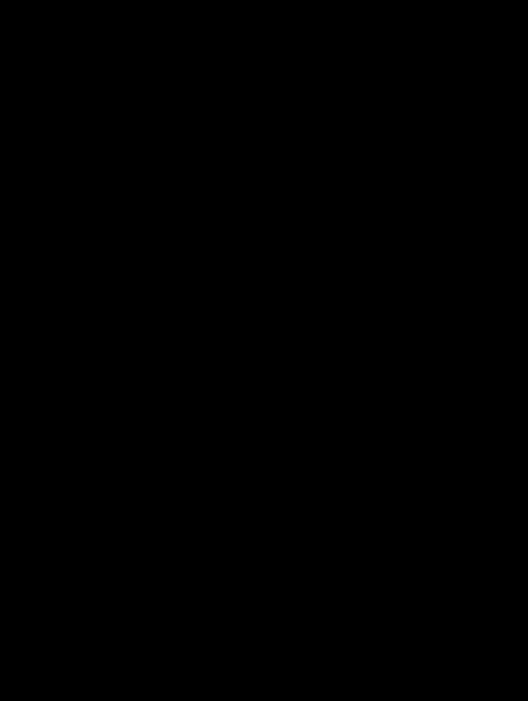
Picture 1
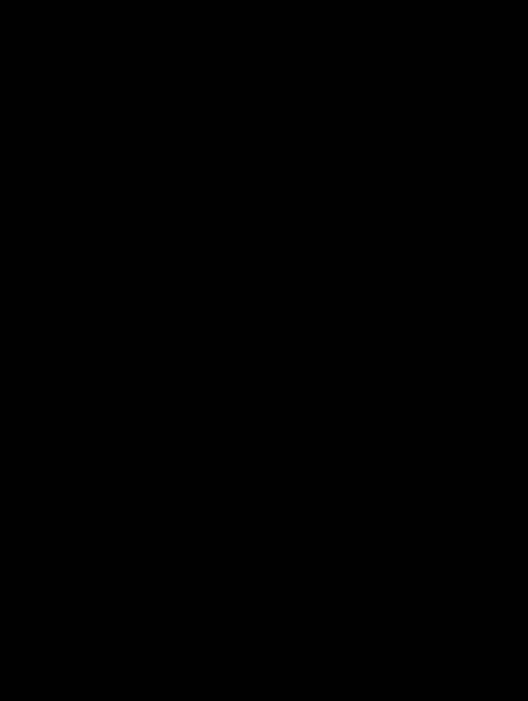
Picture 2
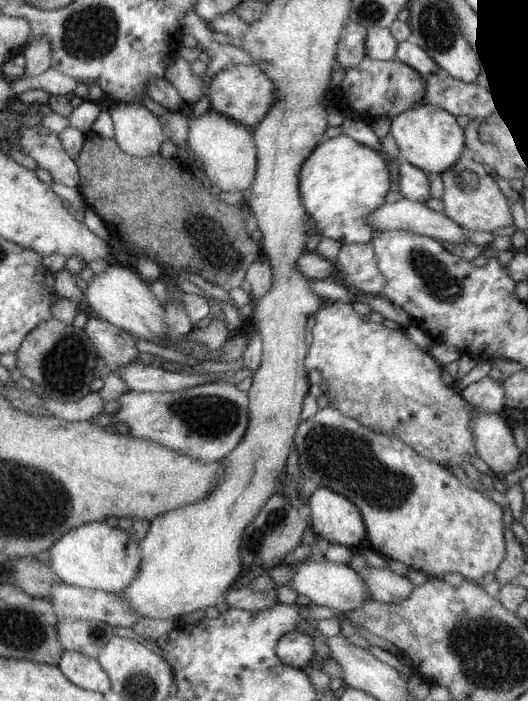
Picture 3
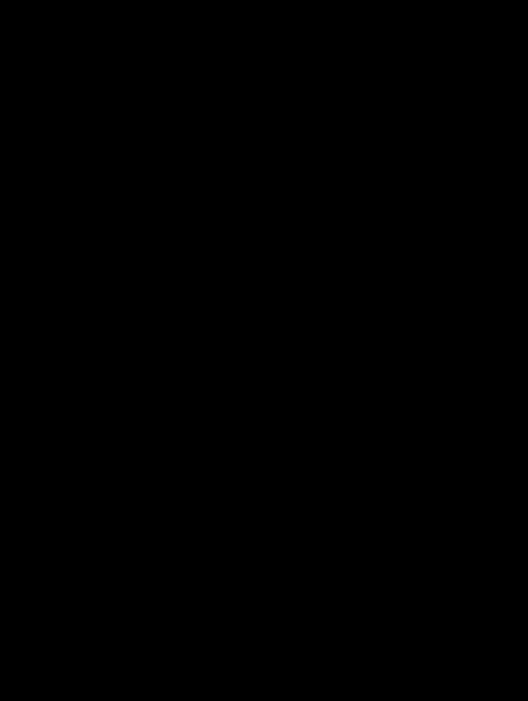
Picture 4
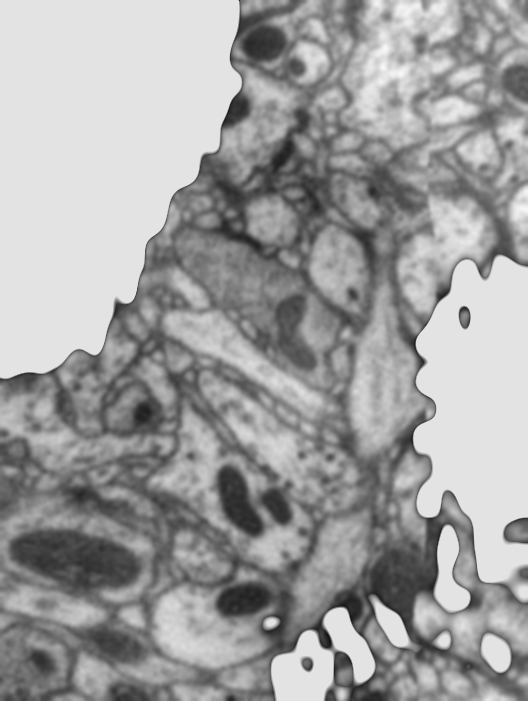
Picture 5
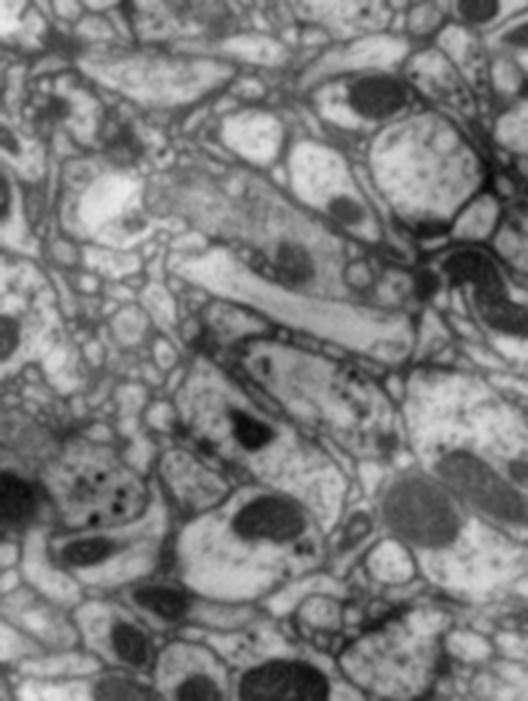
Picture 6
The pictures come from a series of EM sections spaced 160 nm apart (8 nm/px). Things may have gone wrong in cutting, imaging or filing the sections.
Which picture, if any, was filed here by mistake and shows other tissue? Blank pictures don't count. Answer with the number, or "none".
none

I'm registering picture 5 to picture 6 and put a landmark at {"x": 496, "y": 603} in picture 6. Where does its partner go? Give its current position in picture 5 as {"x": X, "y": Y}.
{"x": 464, "y": 652}

